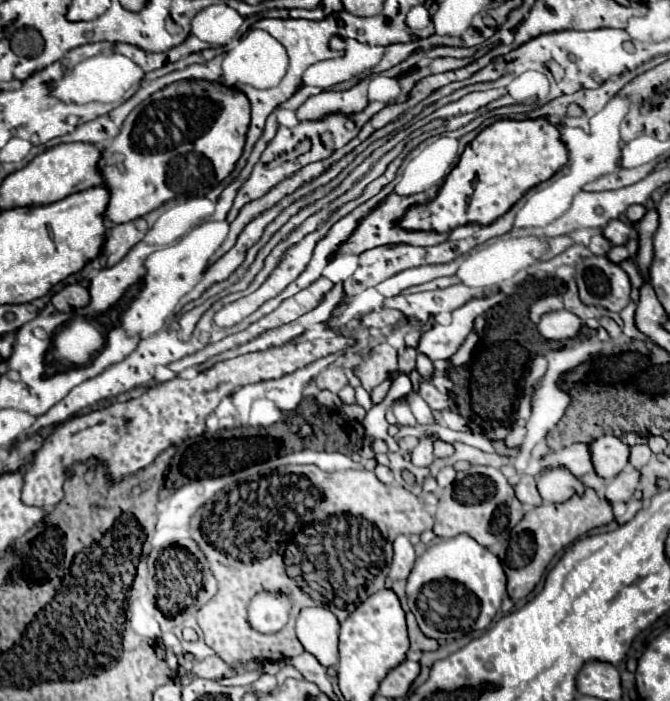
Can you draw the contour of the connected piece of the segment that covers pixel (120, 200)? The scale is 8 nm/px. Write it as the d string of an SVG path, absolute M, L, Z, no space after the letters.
M182 80L154 92L128 114L120 134L100 154L98 172L102 186L110 190L104 218L124 224L146 216L168 200L206 196L234 170L248 126L246 96L220 82Z

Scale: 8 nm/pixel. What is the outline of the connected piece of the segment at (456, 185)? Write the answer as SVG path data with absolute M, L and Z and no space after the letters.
M544 118L538 120L498 120L484 128L462 152L458 164L454 170L446 176L442 188L438 190L436 198L426 204L416 204L406 210L406 214L396 222L396 226L418 232L418 230L432 230L432 232L448 232L464 224L476 224L476 226L488 226L500 216L504 216L530 188L538 186L540 182L546 182L552 178L564 164L568 162L566 146L560 140L560 132L556 126L548 124Z

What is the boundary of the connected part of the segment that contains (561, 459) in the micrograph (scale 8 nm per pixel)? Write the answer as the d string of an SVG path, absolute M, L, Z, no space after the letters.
M572 444L572 446L566 446L562 450L548 452L540 460L540 466L542 466L540 472L552 470L554 466L562 466L562 468L570 470L570 474L574 474L574 476L584 476L588 472L594 472L586 444Z

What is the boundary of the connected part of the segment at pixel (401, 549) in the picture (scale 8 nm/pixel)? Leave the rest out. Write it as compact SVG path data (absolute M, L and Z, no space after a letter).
M398 536L392 546L394 546L394 560L390 566L390 578L404 580L404 578L408 578L408 574L414 566L414 560L416 560L414 546L408 540L408 536Z

